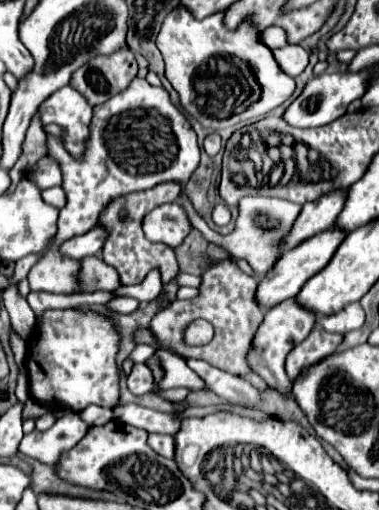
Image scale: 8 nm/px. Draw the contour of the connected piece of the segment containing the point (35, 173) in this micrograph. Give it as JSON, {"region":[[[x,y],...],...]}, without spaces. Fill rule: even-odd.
{"region":[[[42,157],[40,163],[36,163],[36,167],[30,169],[30,179],[36,181],[36,185],[41,190],[62,185],[62,171],[60,171],[60,163],[56,163],[52,157]]]}

